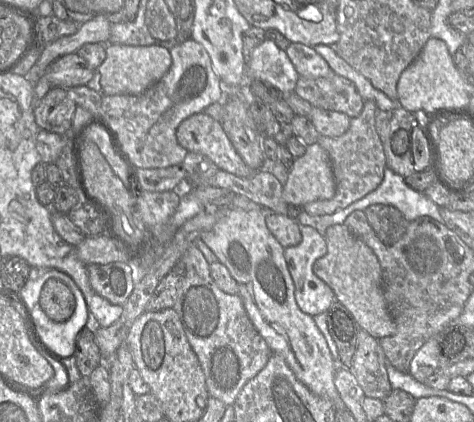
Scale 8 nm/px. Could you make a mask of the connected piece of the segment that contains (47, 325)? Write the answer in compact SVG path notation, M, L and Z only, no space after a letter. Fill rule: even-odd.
M51 271L47 279L57 278L71 290L75 299L75 310L71 318L64 323L55 323L43 312L39 304L29 309L36 331L43 343L61 358L71 357L75 351L75 338L89 320L89 311L85 299L76 283L72 283L63 273Z

